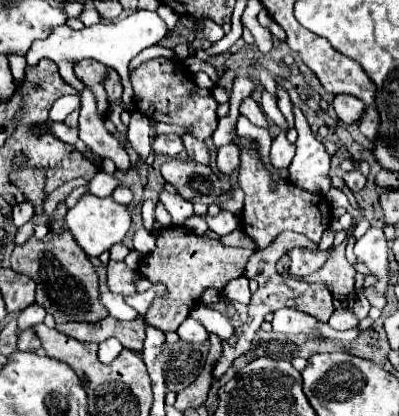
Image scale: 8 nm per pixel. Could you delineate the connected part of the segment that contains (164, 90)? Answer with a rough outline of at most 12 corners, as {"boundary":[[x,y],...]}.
{"boundary":[[176,61],[132,69],[134,103],[148,119],[192,125],[208,139],[218,103]]}

